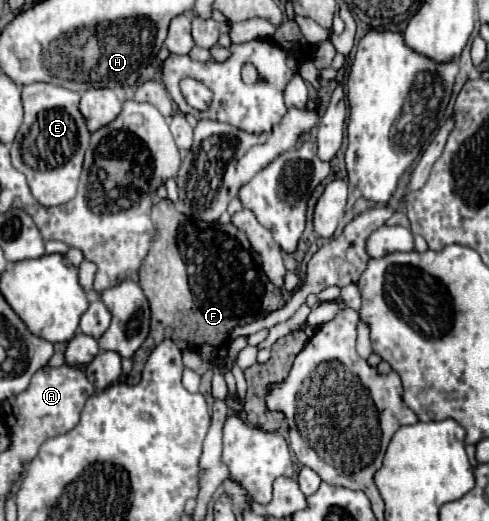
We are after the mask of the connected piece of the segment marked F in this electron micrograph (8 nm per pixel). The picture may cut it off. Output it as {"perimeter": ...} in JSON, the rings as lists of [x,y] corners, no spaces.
{"perimeter":[[[169,200],[157,202],[151,210],[151,218],[157,228],[157,238],[153,240],[153,248],[149,248],[149,254],[139,272],[139,286],[143,288],[151,308],[151,328],[147,340],[133,356],[133,370],[127,376],[129,386],[141,380],[145,360],[151,354],[151,350],[159,344],[159,338],[171,338],[181,350],[197,350],[203,344],[211,344],[213,348],[225,346],[235,326],[265,318],[267,314],[271,314],[273,310],[285,304],[281,290],[265,276],[259,258],[251,254],[251,244],[245,232],[241,232],[233,224],[219,224],[219,222],[207,224],[201,220],[189,220],[187,216],[179,214]]]}

